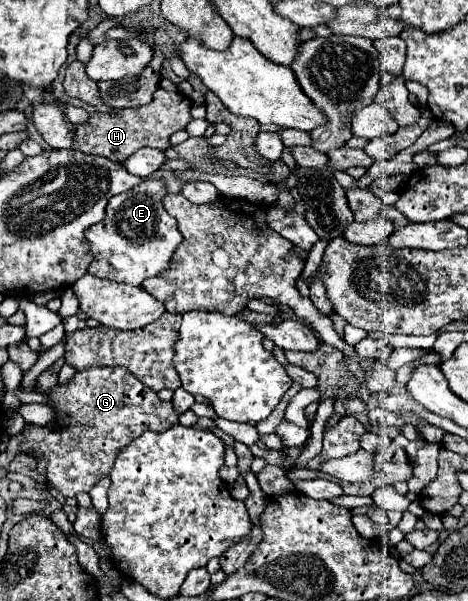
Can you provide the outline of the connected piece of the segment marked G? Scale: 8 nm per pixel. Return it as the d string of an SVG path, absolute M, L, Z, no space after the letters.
M91 367L77 371L71 381L45 391L55 411L55 421L39 427L27 423L19 453L47 461L47 483L37 485L39 491L55 489L63 497L89 493L99 475L109 475L117 453L137 439L143 431L167 431L179 423L179 413L171 401L161 401L155 391L147 389L125 367Z

